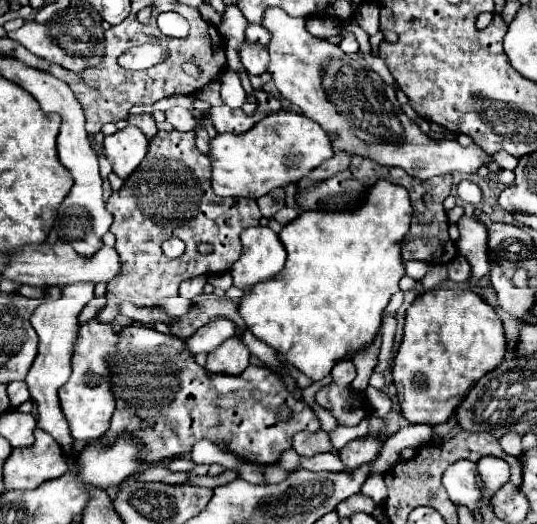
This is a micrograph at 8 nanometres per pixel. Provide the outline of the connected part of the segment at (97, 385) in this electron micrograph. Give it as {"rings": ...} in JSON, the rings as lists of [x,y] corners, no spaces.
{"rings":[[[95,317],[89,319],[79,329],[79,343],[75,345],[75,355],[73,355],[73,373],[69,381],[59,389],[61,409],[69,421],[69,429],[75,439],[95,441],[103,437],[105,431],[109,429],[109,421],[115,409],[115,399],[111,395],[109,367],[105,357],[117,347],[117,341],[119,341],[119,331],[111,325],[95,321]]]}

